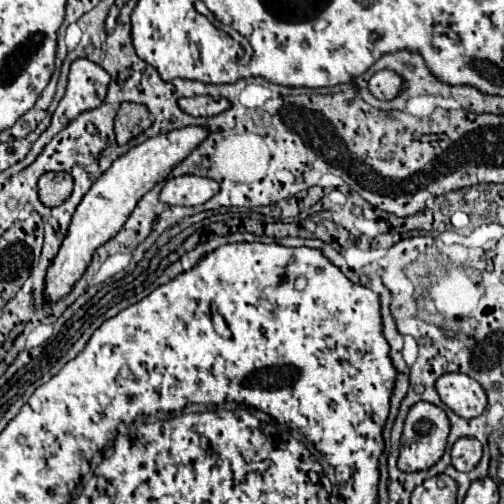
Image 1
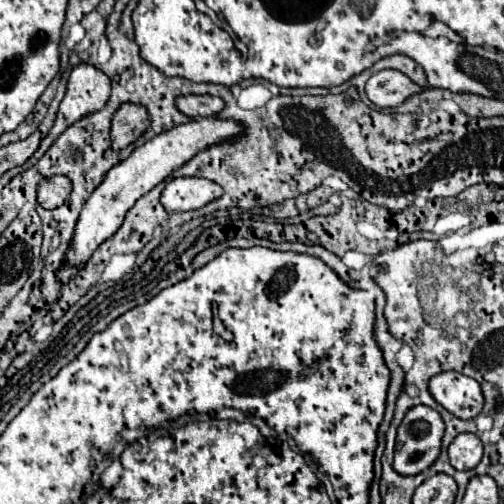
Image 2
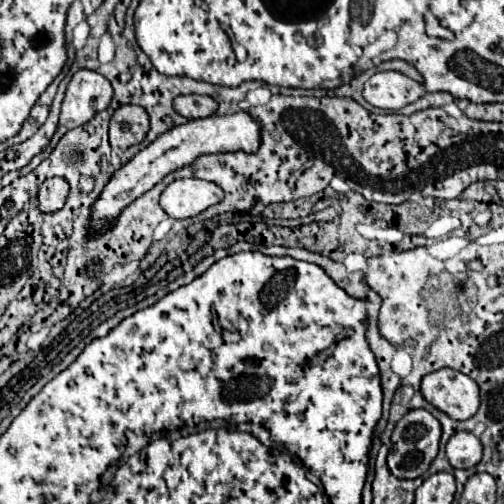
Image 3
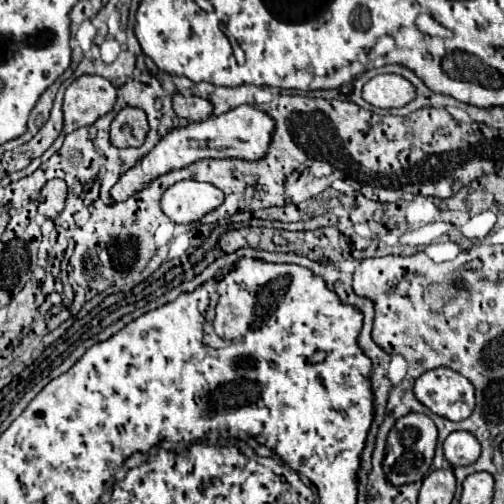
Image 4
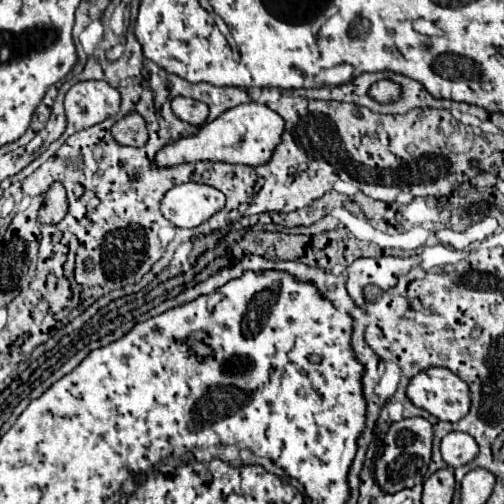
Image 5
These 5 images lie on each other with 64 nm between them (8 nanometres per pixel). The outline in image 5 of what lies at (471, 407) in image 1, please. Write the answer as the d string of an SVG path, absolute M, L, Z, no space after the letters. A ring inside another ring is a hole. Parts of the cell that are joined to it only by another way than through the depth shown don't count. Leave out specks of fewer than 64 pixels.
M428 368L416 374L406 388L406 396L414 406L446 422L456 422L470 410L468 386L448 368Z

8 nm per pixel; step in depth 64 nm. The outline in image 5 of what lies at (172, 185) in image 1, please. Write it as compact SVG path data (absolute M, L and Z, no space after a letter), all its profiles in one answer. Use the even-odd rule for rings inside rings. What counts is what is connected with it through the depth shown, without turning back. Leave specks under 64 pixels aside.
M180 184L162 198L160 212L178 228L196 228L224 208L224 194L208 184Z

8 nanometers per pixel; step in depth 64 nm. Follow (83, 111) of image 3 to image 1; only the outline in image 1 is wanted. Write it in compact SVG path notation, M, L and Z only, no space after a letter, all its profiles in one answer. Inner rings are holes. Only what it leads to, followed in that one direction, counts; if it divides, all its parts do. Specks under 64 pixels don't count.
M78 58L70 66L64 96L86 96L86 110L92 110L104 102L108 84L110 76L104 72L104 68L86 58Z

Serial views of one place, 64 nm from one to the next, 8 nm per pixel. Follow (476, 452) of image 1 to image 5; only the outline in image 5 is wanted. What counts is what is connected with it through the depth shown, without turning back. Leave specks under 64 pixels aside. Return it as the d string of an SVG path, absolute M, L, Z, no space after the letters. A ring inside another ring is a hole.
M448 432L442 438L440 452L442 452L442 458L448 466L458 468L458 466L464 466L476 458L478 444L466 432Z

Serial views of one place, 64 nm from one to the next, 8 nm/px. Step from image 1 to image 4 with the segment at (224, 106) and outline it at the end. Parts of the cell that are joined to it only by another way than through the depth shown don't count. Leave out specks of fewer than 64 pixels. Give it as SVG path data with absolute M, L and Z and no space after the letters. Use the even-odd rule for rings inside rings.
M174 94L172 106L174 106L176 116L186 118L188 122L202 122L212 114L212 104L208 104L208 100L198 98L198 96Z

